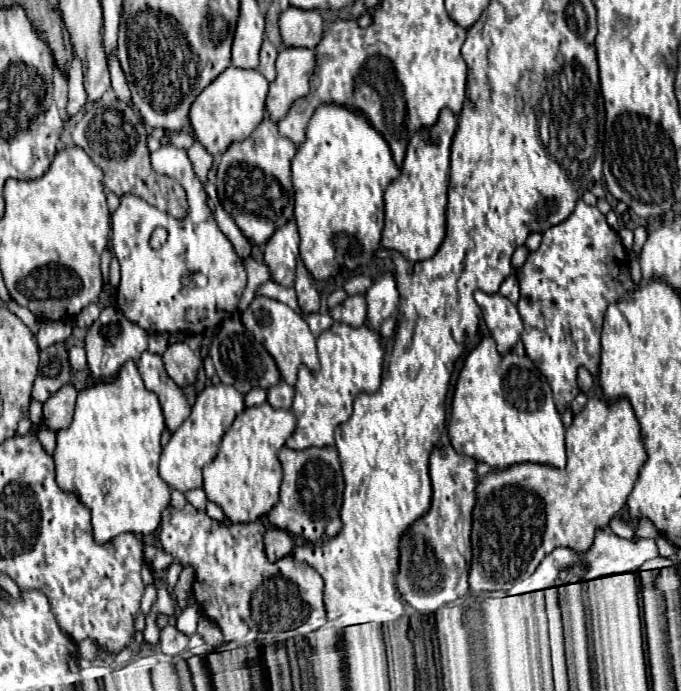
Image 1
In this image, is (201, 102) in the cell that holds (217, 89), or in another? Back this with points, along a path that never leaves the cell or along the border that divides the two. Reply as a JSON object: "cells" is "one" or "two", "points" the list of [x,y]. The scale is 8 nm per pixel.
{"cells":"one","points":[[208,94]]}

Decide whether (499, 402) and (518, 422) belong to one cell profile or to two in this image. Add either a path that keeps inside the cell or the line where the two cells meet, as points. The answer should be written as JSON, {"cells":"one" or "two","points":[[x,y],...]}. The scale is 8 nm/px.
{"cells":"one","points":[[517,423]]}

